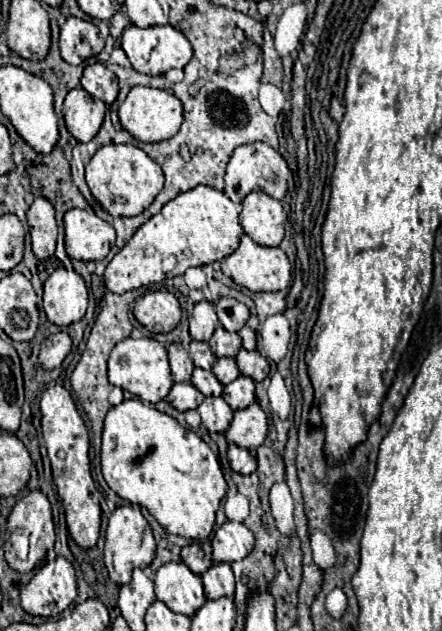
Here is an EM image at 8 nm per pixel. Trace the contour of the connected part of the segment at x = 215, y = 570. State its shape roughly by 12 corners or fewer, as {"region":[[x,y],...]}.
{"region":[[214,563],[200,575],[206,599],[234,597],[234,573]]}

